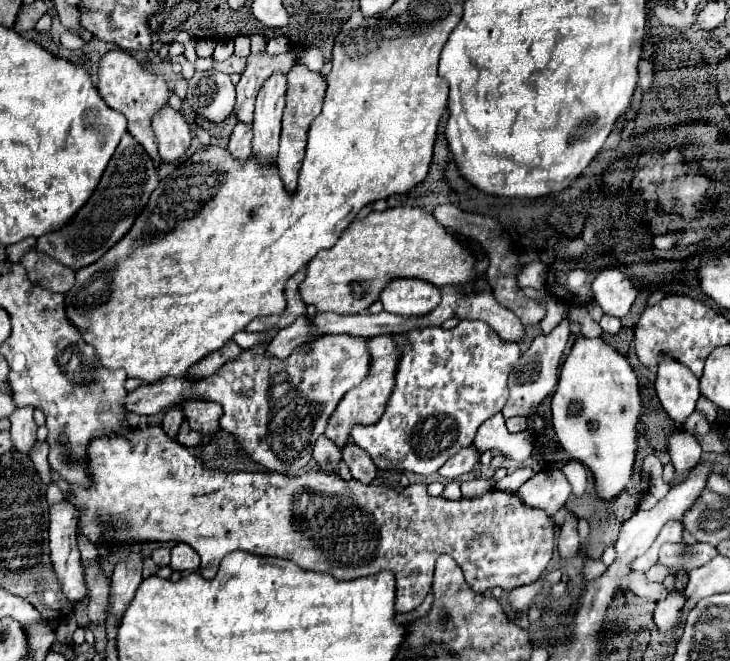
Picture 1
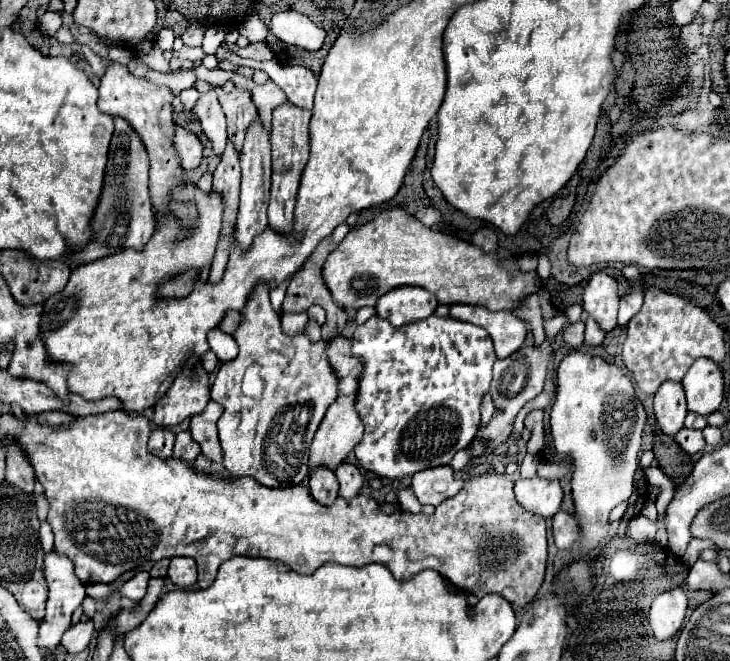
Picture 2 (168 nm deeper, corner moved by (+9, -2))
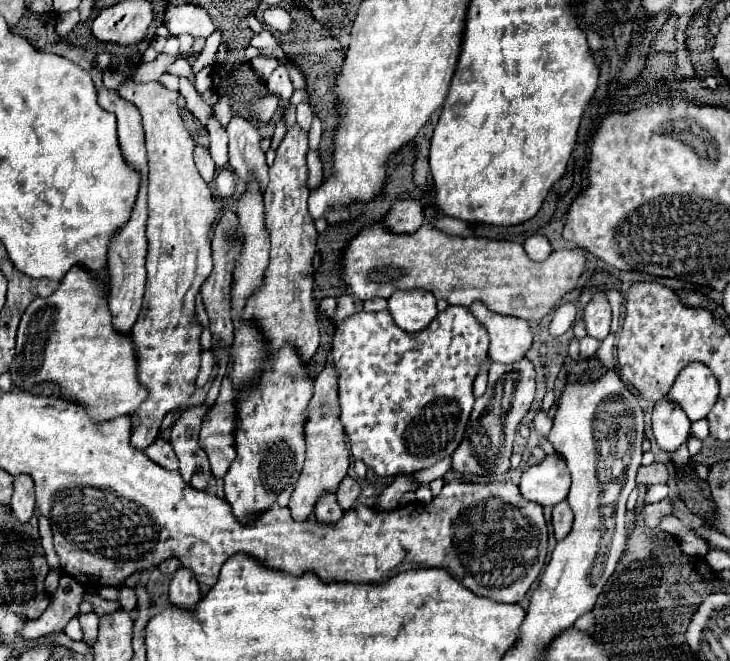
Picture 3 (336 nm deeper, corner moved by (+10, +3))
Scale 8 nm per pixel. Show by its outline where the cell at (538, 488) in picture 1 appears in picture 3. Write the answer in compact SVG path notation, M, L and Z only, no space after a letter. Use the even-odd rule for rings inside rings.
M556 453L546 455L546 459L528 471L520 479L520 491L524 499L540 503L542 507L552 507L566 499L570 489L570 471L564 459Z

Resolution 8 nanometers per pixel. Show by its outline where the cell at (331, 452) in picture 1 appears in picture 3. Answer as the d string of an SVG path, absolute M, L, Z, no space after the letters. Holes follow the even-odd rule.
M322 495L320 503L316 503L314 515L316 515L316 521L320 521L320 523L336 523L344 515L344 511L336 503L334 495Z

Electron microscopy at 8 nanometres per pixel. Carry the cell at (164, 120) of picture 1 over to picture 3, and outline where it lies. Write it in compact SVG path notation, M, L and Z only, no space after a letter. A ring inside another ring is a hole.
M196 145L196 149L194 149L194 159L196 159L196 167L198 167L198 171L200 171L202 179L204 179L206 183L214 181L216 165L212 163L212 157L208 155L208 149L204 149L204 147Z

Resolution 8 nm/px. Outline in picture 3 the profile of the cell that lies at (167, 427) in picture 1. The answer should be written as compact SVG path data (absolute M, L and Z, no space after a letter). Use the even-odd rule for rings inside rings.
M162 437L156 439L150 447L144 449L144 453L148 459L158 463L160 467L170 469L170 471L178 471L178 459L176 459L176 455L172 455L172 447L166 439L162 439Z

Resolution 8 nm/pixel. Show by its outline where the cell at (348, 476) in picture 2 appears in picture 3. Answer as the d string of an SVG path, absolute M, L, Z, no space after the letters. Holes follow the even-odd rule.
M344 477L342 483L340 483L340 487L338 487L338 491L336 491L338 505L340 505L344 511L352 509L354 503L356 503L356 499L358 499L358 495L360 495L358 483L356 483L352 477Z

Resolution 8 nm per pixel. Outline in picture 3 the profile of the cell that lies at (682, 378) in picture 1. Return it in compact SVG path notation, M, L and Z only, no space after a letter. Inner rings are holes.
M662 399L652 411L652 431L658 447L666 453L674 453L688 439L690 421L680 407Z

